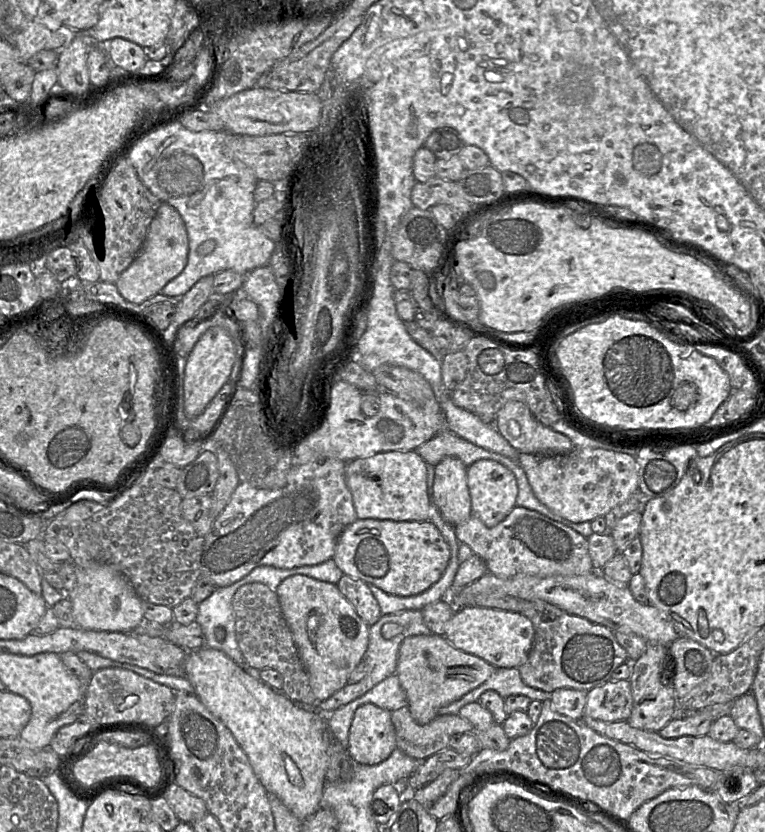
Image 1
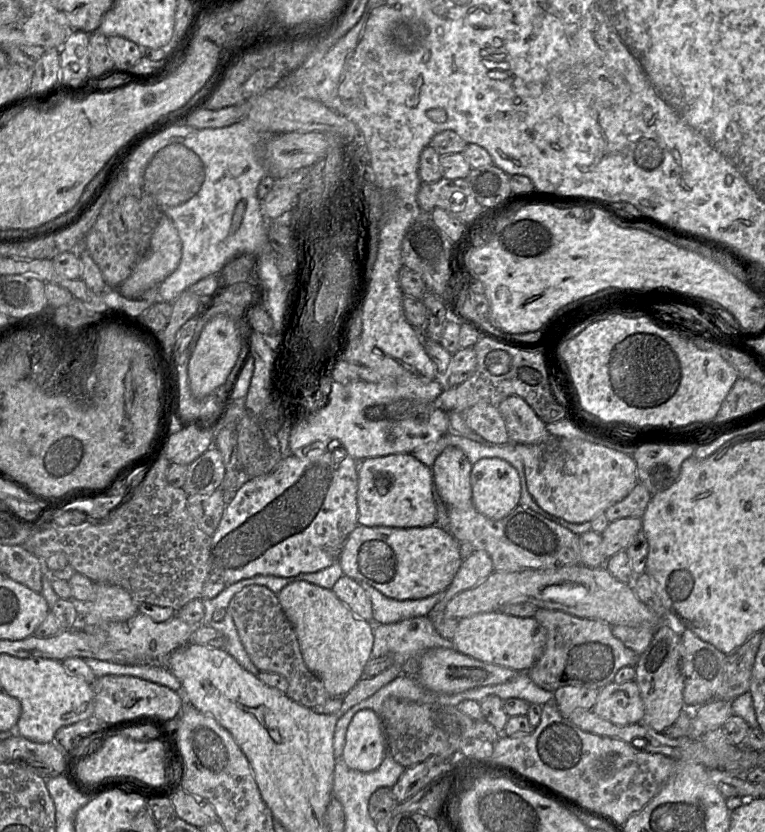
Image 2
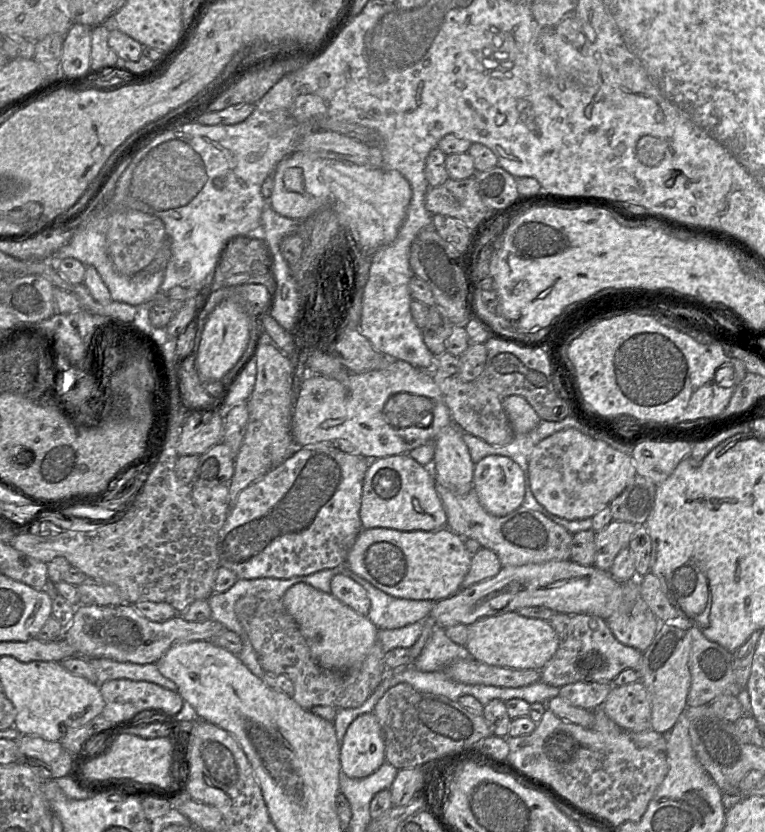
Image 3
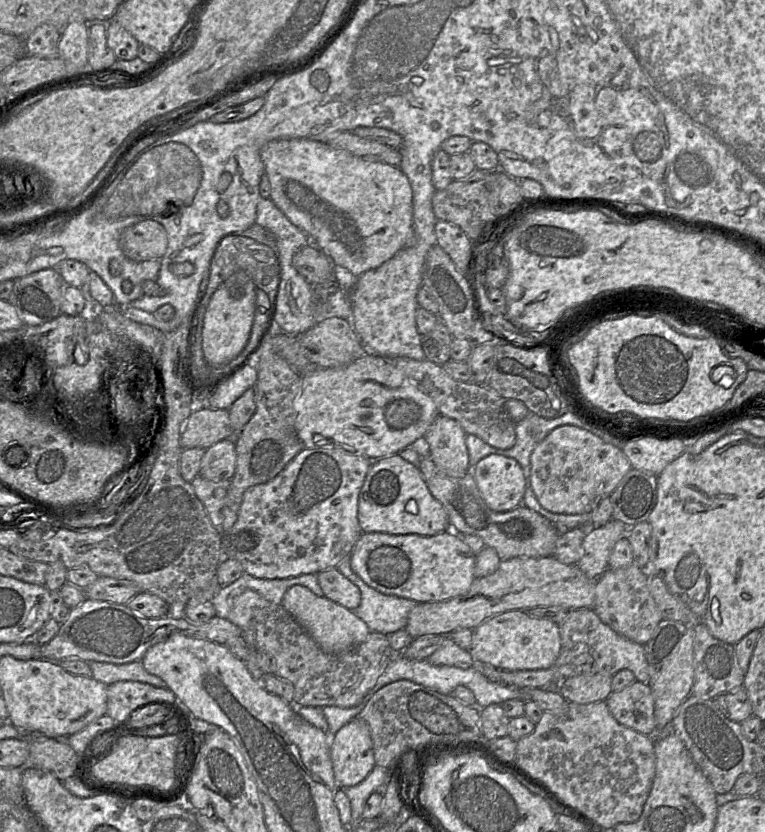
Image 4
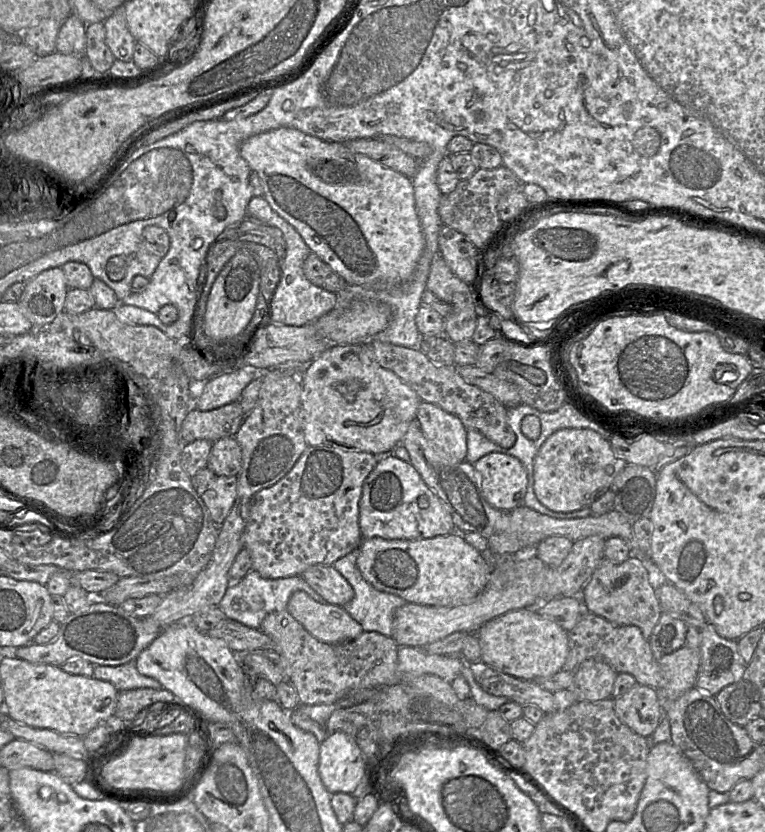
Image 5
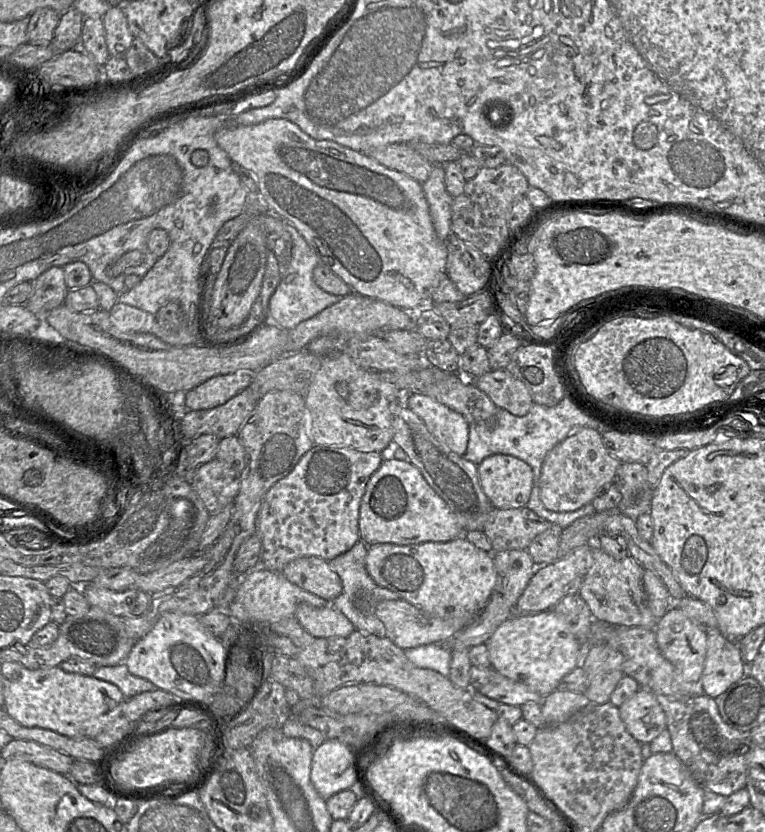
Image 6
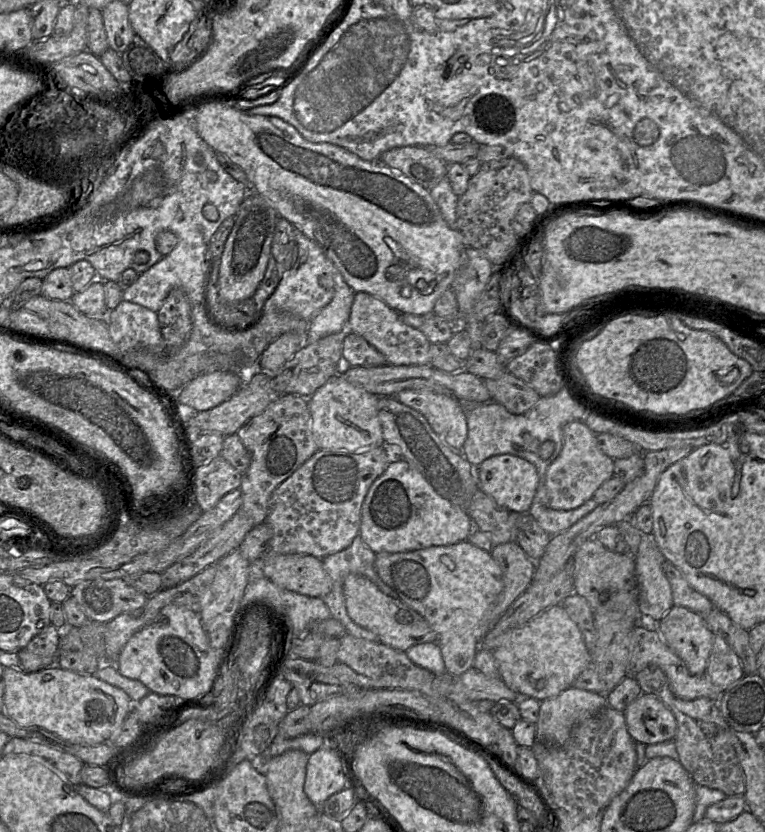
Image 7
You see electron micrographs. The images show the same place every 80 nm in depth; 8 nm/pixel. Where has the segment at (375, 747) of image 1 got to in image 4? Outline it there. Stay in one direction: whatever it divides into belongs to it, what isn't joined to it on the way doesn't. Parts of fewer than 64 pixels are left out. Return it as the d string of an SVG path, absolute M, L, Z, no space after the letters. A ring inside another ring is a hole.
M355 717L331 737L330 757L339 788L362 782L375 764L368 724Z

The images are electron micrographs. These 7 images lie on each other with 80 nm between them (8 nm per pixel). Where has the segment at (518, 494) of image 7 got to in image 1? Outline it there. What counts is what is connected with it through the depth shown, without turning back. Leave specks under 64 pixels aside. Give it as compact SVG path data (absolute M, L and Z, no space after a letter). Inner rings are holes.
M481 459L467 469L472 513L493 527L513 510L518 496L514 473L494 460Z

